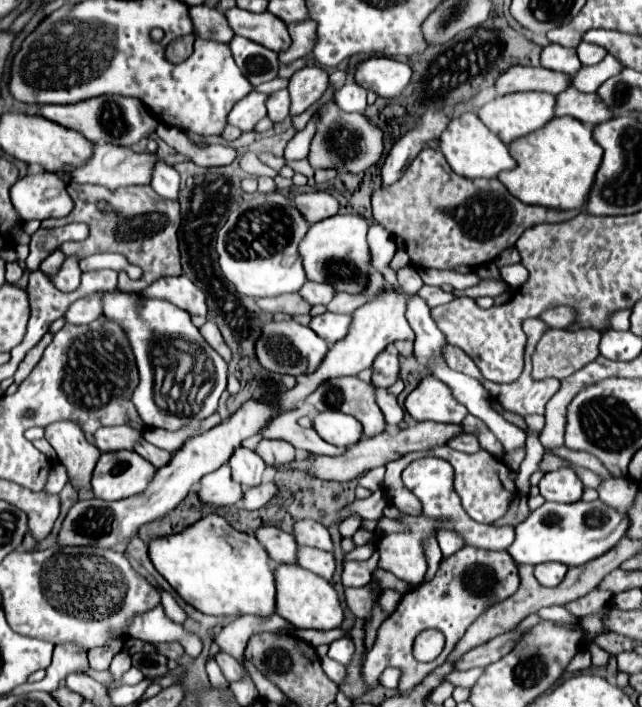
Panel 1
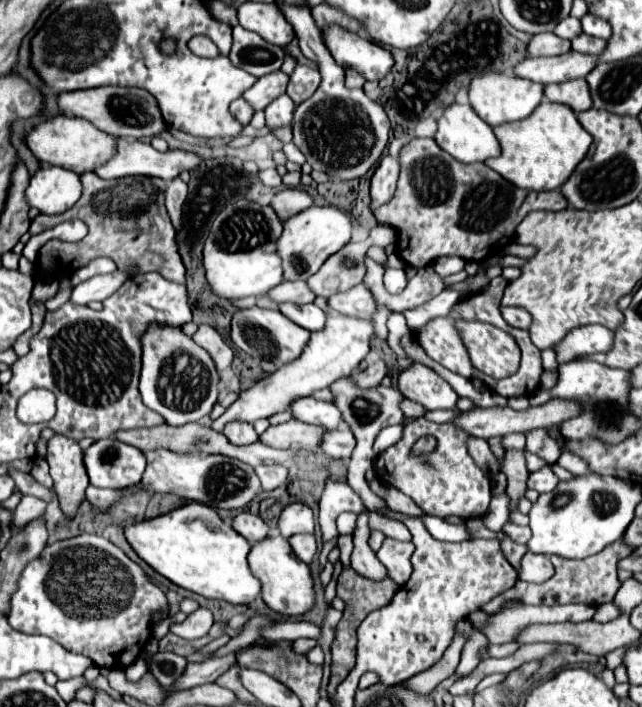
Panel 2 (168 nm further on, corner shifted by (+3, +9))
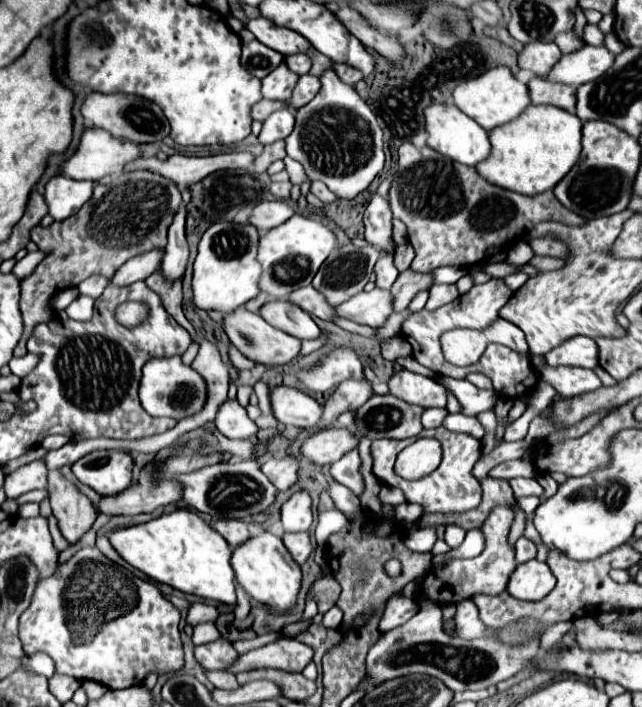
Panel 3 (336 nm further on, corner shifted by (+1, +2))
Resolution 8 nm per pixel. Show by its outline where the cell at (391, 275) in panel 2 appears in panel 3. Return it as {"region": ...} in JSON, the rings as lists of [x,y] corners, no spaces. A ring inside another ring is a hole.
{"region":[[[389,255],[379,257],[379,261],[377,261],[377,265],[375,265],[375,275],[377,275],[375,285],[377,285],[379,289],[391,289],[391,285],[393,285],[395,279],[399,277],[397,267],[393,265],[393,257],[389,257]]]}

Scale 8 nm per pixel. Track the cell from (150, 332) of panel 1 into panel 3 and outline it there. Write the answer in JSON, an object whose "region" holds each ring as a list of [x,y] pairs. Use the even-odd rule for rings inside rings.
{"region":[[[157,357],[145,363],[143,379],[139,387],[139,399],[143,409],[153,417],[173,417],[181,421],[183,417],[195,415],[205,407],[207,385],[205,379],[191,367],[181,361],[181,357]]]}

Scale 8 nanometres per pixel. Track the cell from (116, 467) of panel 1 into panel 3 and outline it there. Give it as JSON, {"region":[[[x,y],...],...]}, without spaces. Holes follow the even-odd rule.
{"region":[[[93,451],[73,465],[73,473],[99,495],[117,495],[131,487],[133,457],[125,451]]]}

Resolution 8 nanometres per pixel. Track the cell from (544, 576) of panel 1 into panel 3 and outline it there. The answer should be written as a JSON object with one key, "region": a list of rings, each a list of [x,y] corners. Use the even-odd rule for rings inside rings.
{"region":[[[531,559],[517,565],[507,583],[507,591],[523,601],[539,601],[555,587],[555,577],[547,563]]]}

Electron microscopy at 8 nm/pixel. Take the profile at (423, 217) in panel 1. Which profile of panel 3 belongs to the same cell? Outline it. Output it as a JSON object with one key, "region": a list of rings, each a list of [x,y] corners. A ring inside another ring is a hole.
{"region":[[[403,143],[399,147],[399,167],[397,167],[397,175],[393,177],[393,185],[389,189],[389,203],[391,203],[393,217],[407,225],[407,237],[415,249],[415,259],[411,263],[411,269],[419,273],[431,273],[433,269],[443,265],[465,267],[465,265],[483,263],[489,249],[511,245],[517,235],[523,237],[539,221],[561,221],[567,225],[581,225],[585,221],[577,213],[565,209],[551,191],[527,197],[527,195],[491,185],[477,173],[475,167],[461,165],[433,151],[431,147],[415,147],[413,143]]]}

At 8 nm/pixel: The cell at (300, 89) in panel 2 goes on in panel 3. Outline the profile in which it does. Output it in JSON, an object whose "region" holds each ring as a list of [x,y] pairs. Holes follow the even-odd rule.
{"region":[[[307,73],[307,75],[301,75],[295,89],[293,89],[293,97],[289,99],[289,107],[291,109],[301,109],[303,105],[307,105],[321,89],[321,81],[319,77]]]}

